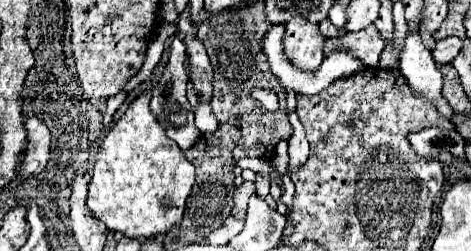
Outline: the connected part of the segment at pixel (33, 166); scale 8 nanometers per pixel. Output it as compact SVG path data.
M28 117L24 125L28 131L28 151L24 153L24 159L20 163L20 173L28 177L28 175L40 173L46 167L52 133L46 127L46 123L36 117Z

